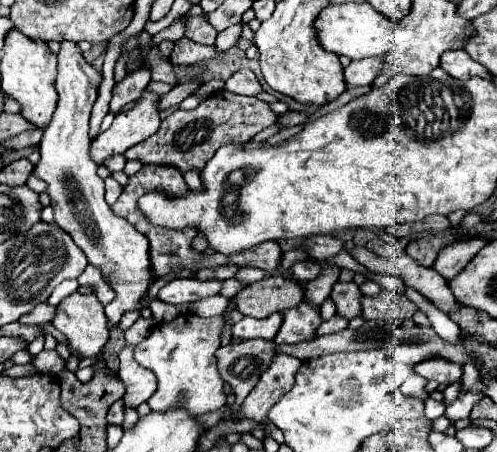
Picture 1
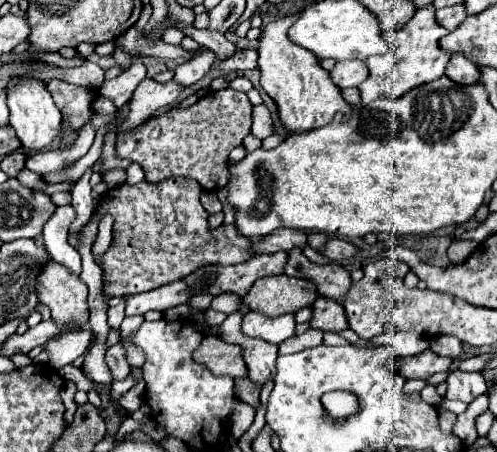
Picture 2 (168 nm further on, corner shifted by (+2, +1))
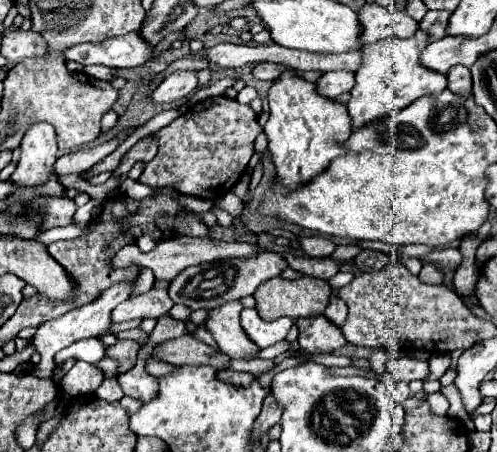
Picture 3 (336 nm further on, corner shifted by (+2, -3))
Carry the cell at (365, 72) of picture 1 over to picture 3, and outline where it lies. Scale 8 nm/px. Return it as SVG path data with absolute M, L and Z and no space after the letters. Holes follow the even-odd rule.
M326 72L316 82L318 92L326 98L338 98L344 92L354 88L354 74L352 72Z

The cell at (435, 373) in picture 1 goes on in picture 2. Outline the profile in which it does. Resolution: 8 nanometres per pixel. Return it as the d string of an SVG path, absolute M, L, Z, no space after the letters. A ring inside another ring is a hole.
M426 350L418 356L410 356L410 358L398 358L398 372L410 380L410 378L430 378L436 372L448 372L452 360L450 358L442 358L438 354L434 354L432 350Z

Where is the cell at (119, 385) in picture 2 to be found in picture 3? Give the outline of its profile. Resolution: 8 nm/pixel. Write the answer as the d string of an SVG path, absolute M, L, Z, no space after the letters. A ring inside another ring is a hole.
M154 342L142 346L137 354L136 366L128 374L118 376L118 384L126 396L140 400L142 404L150 402L158 394L158 382L145 370L146 359L150 355Z

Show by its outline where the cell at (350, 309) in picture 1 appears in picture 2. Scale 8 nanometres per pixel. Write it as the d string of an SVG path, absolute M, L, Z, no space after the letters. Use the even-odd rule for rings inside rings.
M318 296L312 304L312 320L310 328L322 330L322 332L340 332L348 328L348 320L344 318L344 308L338 302L332 302L330 298Z

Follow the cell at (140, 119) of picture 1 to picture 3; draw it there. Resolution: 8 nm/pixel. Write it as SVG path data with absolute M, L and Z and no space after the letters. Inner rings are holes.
M174 72L152 92L150 98L154 104L178 102L184 96L188 96L196 86L196 72Z

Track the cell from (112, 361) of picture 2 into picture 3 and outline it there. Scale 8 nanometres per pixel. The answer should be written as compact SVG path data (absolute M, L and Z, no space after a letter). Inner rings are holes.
M118 340L114 346L106 350L108 358L120 358L120 374L128 372L136 364L136 354L138 354L138 344L134 340Z

